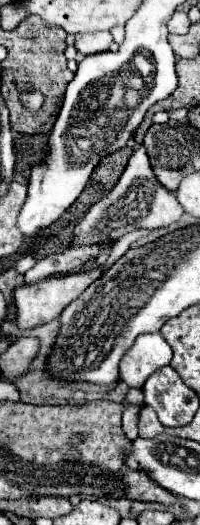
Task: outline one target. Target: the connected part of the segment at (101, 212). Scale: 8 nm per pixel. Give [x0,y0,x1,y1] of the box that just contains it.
[73,146,183,246]

